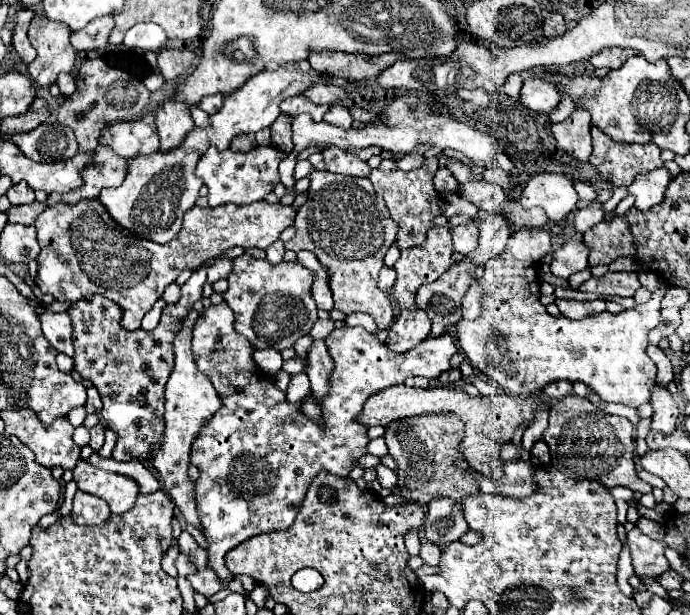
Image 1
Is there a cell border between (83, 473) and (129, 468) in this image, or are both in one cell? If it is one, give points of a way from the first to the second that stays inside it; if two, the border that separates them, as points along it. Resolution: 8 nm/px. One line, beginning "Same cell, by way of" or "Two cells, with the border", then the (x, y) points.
Two cells, with the border (88, 461), (93, 467), (98, 467), (103, 471), (120, 473), (122, 476), (131, 477), (131, 479), (134, 479), (139, 484), (140, 494)

